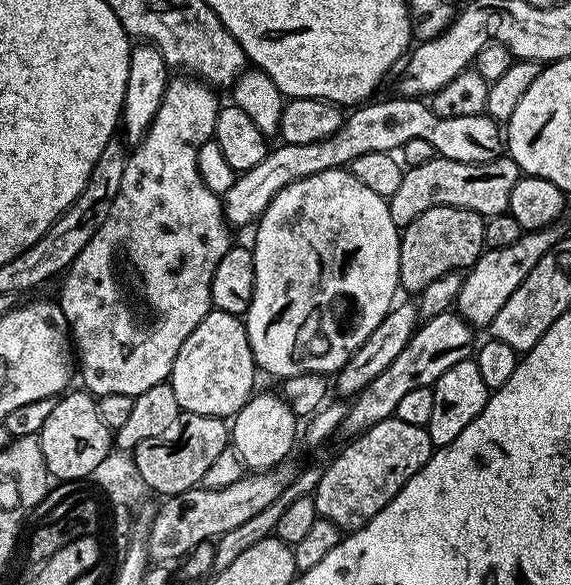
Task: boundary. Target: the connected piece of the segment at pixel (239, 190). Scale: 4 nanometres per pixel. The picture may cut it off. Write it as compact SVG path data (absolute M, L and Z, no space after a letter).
M393 97L379 103L367 101L355 106L354 111L343 118L340 129L332 137L314 141L308 145L282 143L278 148L267 150L264 161L252 169L241 172L235 178L232 189L221 196L222 211L231 228L257 224L268 209L272 197L288 185L316 173L349 168L360 153L380 153L401 148L408 141L428 141L443 159L461 163L487 163L499 158L504 151L503 128L489 115L448 117L438 116L429 102L418 97Z

